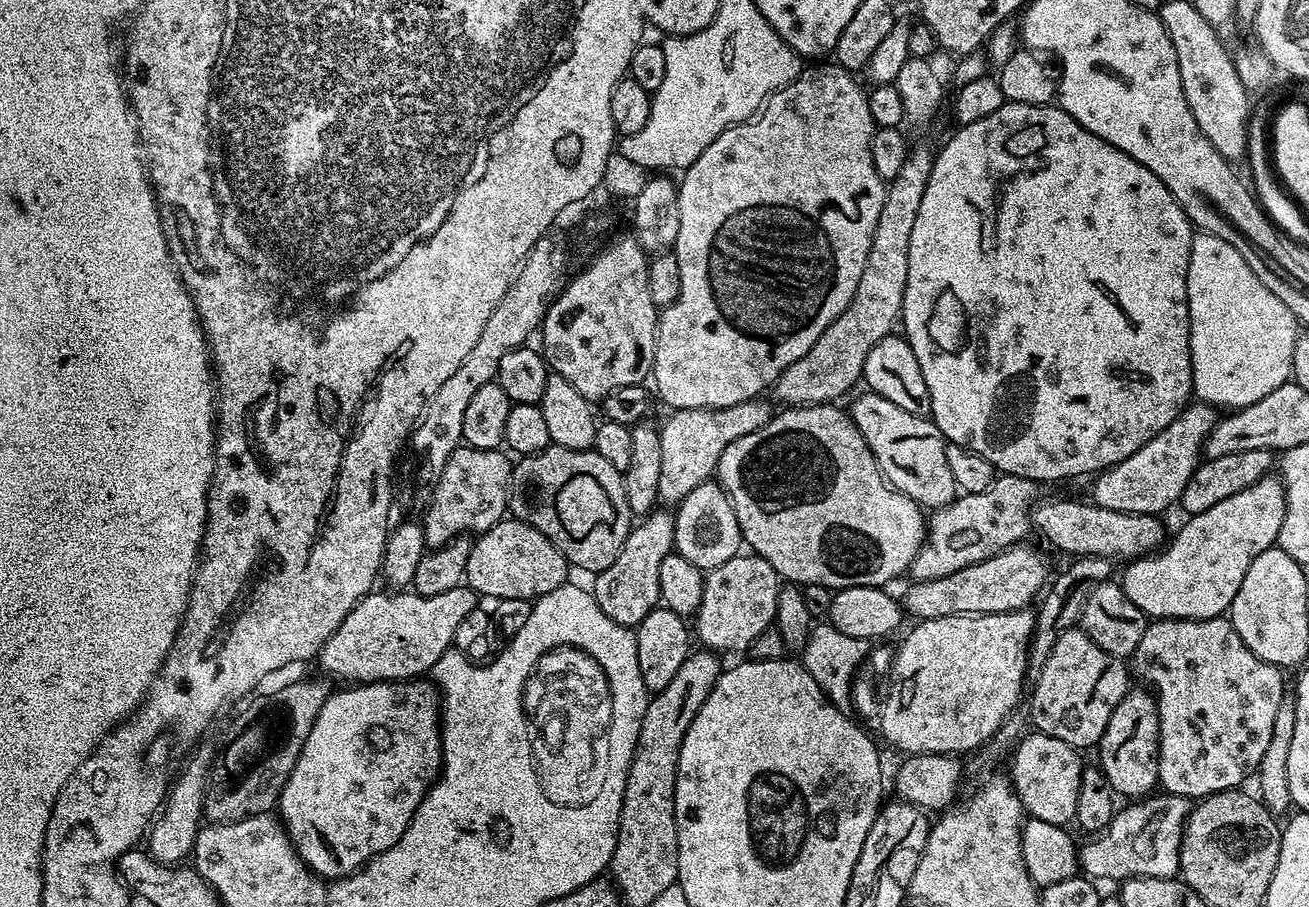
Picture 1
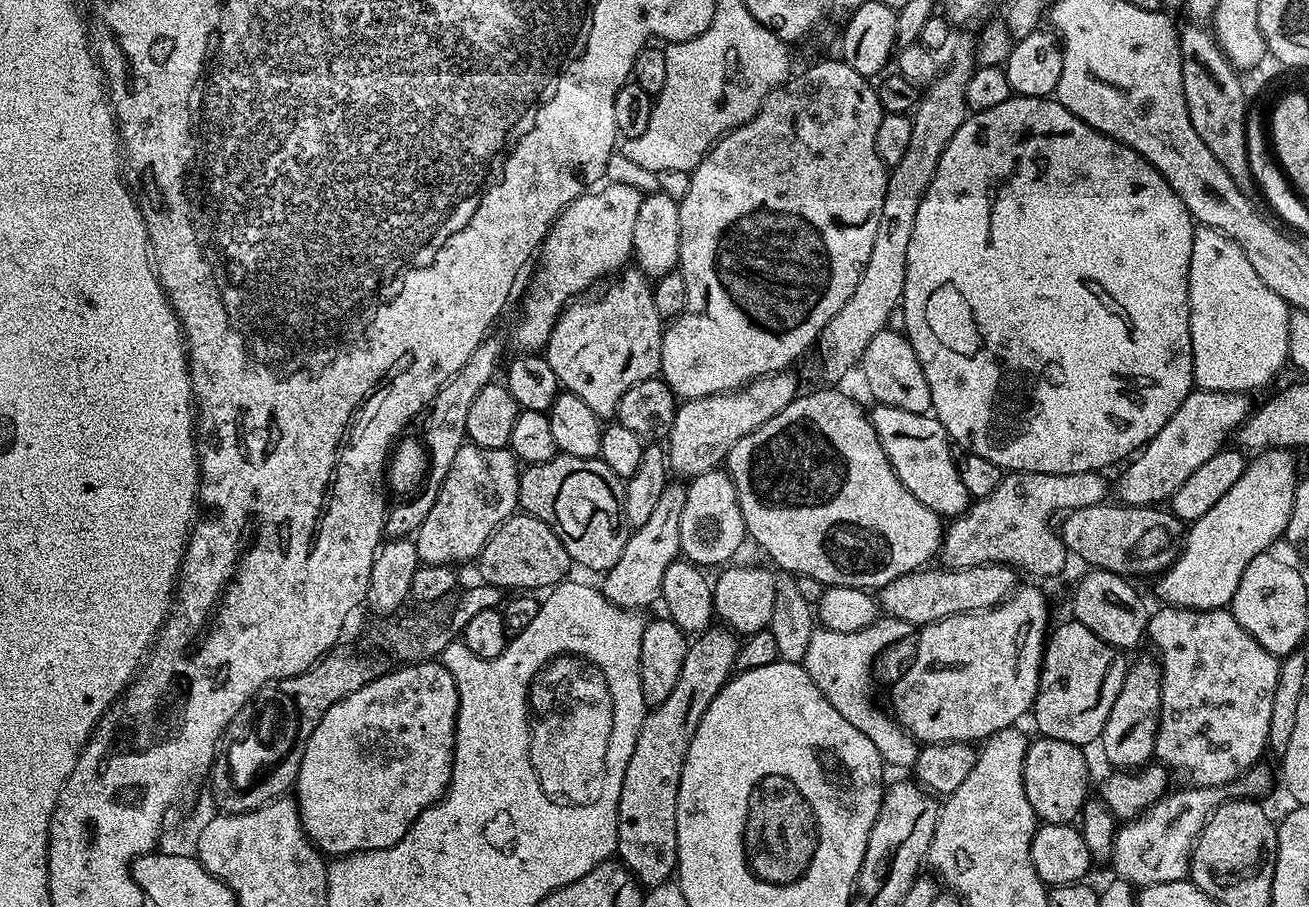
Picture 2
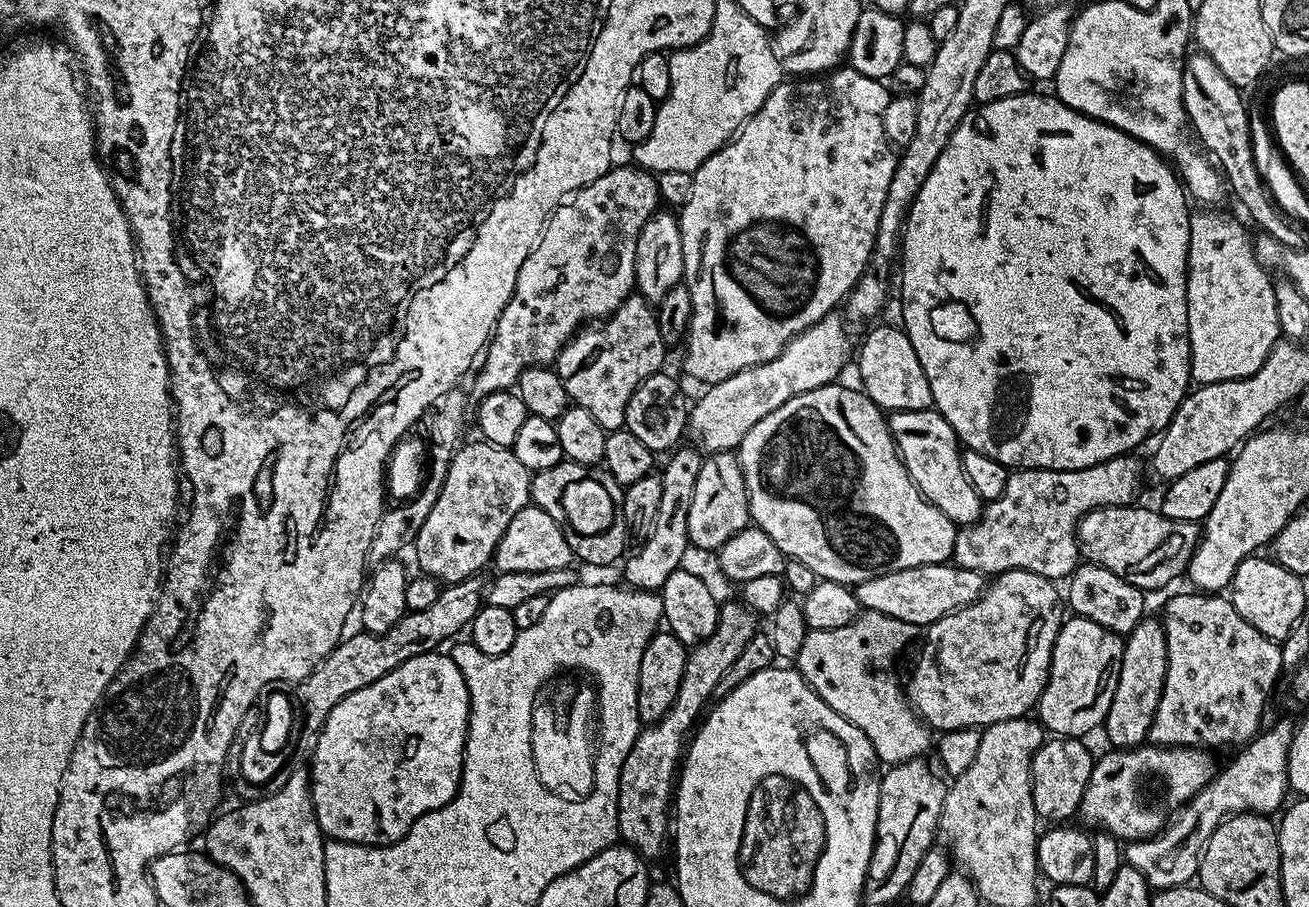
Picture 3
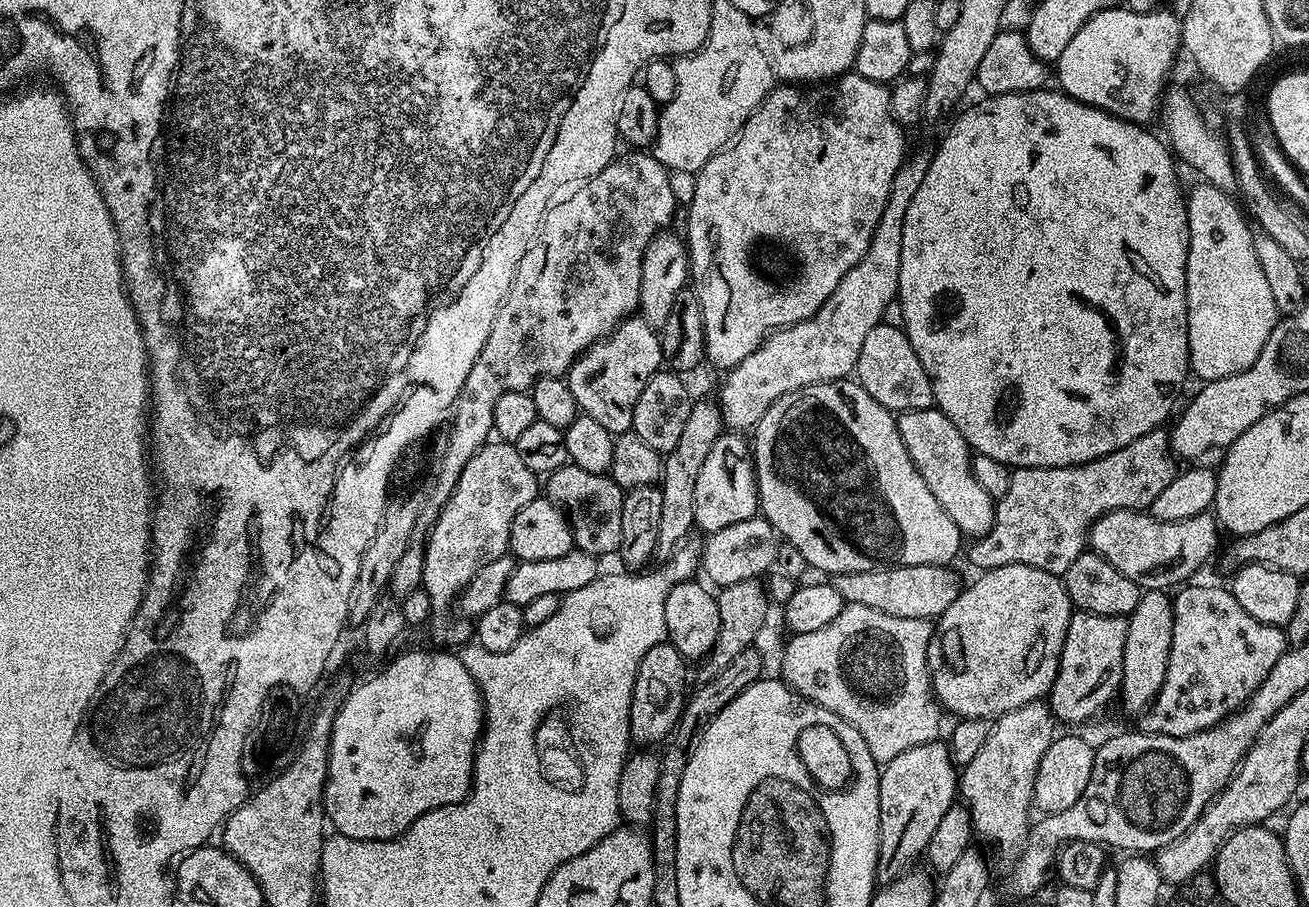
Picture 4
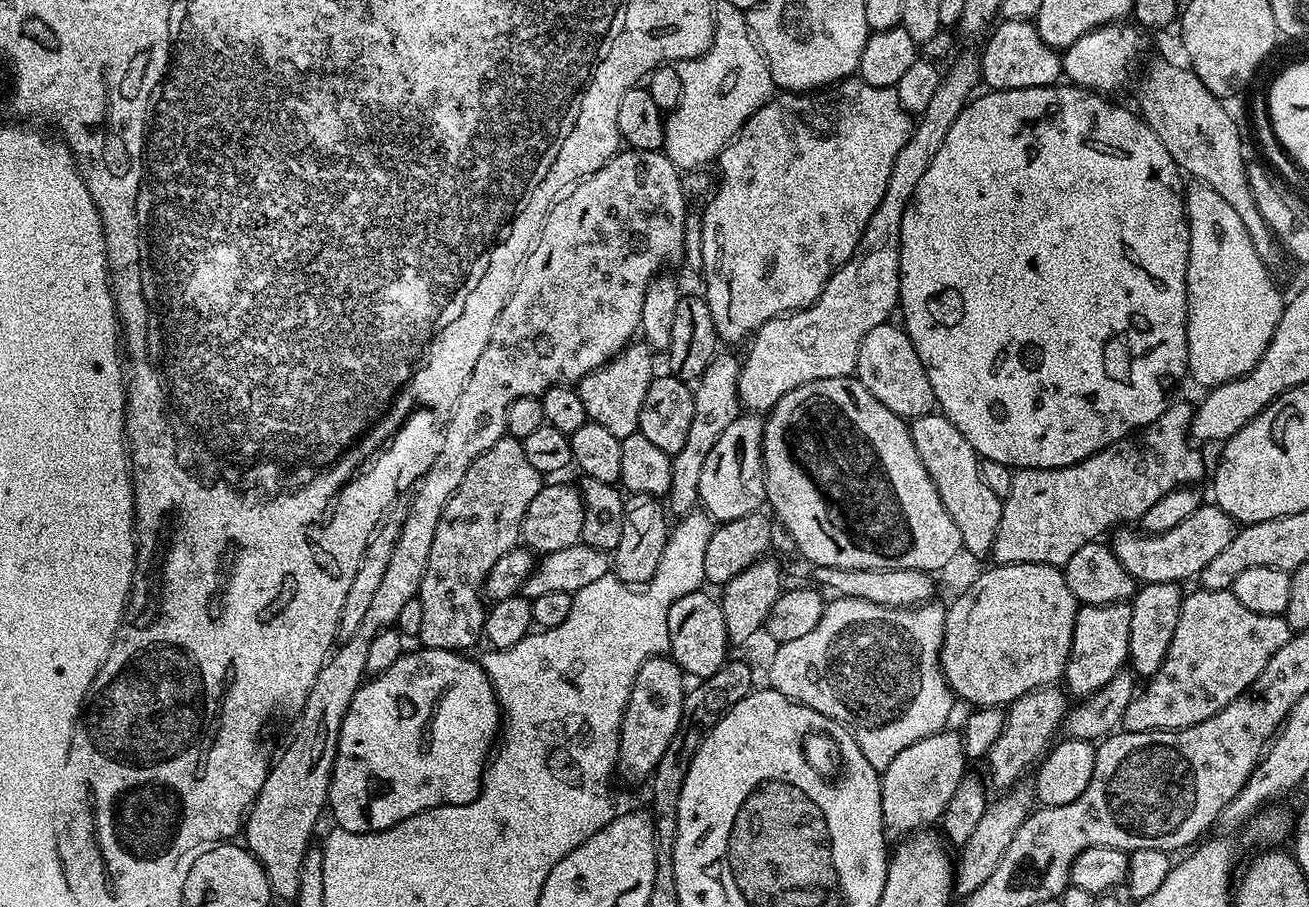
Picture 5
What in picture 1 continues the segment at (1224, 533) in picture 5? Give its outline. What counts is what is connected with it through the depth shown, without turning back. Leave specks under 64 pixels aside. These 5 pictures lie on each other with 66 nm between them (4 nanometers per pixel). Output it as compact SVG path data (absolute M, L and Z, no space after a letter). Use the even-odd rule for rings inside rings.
M1043 500L1033 507L1032 527L1037 533L1040 531L1058 551L1069 552L1069 557L1101 556L1113 562L1131 562L1153 555L1165 543L1164 524L1160 516L1122 514L1091 502L1083 504L1080 500Z

